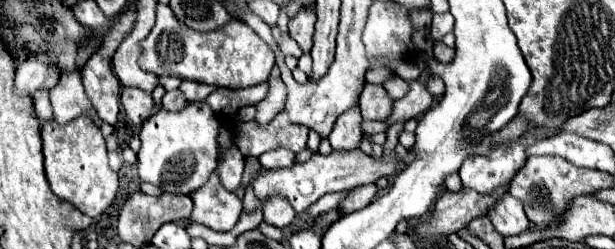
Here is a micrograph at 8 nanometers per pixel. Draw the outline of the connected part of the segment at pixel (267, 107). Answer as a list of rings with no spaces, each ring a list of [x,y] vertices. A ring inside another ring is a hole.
[[[278,67],[272,69],[270,79],[268,79],[268,95],[256,105],[256,123],[266,125],[270,123],[280,111],[284,111],[284,97],[286,97],[286,89],[284,83],[280,79],[280,71]]]

